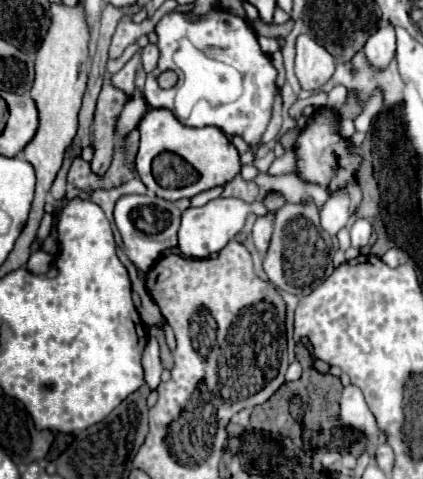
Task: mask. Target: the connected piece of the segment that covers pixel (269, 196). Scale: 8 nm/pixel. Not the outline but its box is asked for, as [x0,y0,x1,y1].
[262,192,284,210]

